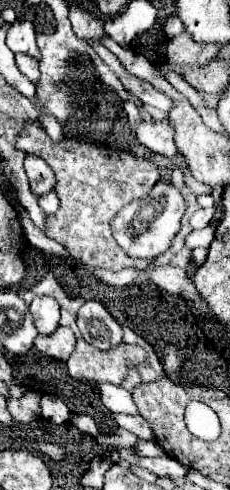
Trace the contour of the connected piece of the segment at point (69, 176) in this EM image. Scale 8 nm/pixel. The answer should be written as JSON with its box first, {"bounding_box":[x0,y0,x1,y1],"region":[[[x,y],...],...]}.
{"bounding_box":[16,124,160,270],"region":[[[26,124],[22,134],[16,140],[16,148],[36,154],[48,162],[56,174],[56,192],[60,198],[60,210],[54,216],[46,218],[46,236],[60,242],[70,250],[70,254],[82,264],[108,270],[124,268],[142,268],[150,264],[148,260],[132,260],[118,246],[112,236],[110,220],[132,200],[140,200],[160,178],[158,168],[152,162],[136,160],[132,154],[122,154],[88,140],[62,140],[60,144],[52,142],[50,136],[38,124]]]}

